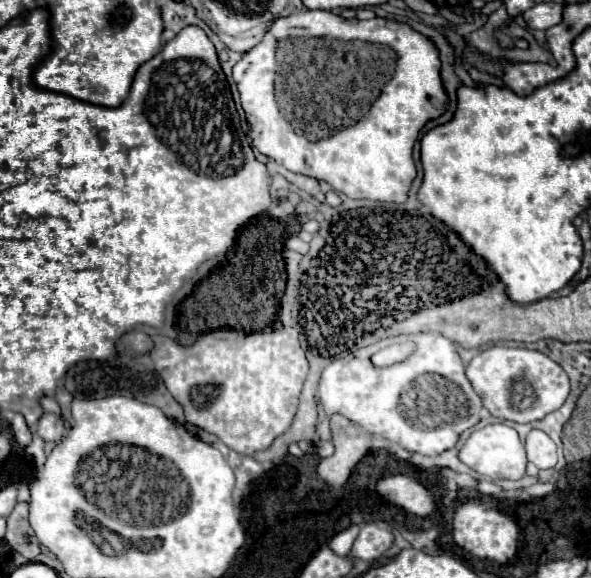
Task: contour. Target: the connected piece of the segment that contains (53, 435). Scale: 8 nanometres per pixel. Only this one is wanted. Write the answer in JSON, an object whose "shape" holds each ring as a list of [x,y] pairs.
{"shape":[[[43,413],[43,417],[37,423],[37,433],[43,441],[61,441],[65,435],[65,423],[61,415]]]}

